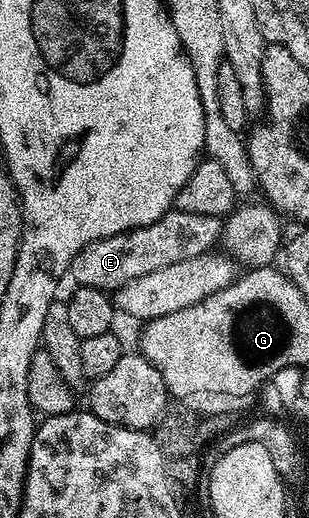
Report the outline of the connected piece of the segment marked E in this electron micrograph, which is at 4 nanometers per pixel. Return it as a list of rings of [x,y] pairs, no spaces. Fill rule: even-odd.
[[[171,208],[160,220],[144,227],[88,243],[88,247],[81,249],[76,259],[72,259],[69,276],[74,277],[75,286],[116,291],[124,287],[124,283],[140,279],[140,275],[149,275],[151,271],[160,271],[160,267],[169,267],[171,263],[196,259],[196,255],[211,252],[219,244],[222,230],[223,222],[219,217],[192,215],[188,211]]]

